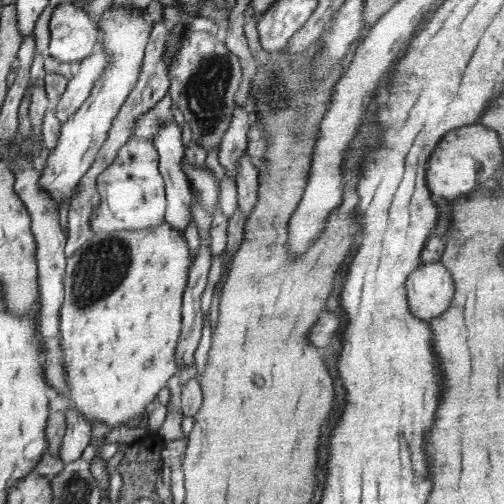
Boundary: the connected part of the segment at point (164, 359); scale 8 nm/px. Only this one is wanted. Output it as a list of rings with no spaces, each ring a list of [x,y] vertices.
[[[162,220],[162,224],[158,224],[158,226],[148,226],[142,230],[114,230],[110,233],[95,234],[71,257],[67,257],[58,337],[62,348],[64,375],[67,379],[65,384],[68,389],[61,396],[50,396],[49,409],[64,415],[68,410],[76,410],[83,420],[90,423],[102,422],[111,428],[118,426],[118,424],[127,424],[133,418],[148,412],[150,404],[157,400],[158,392],[167,385],[170,378],[176,373],[177,365],[174,354],[182,330],[182,301],[184,289],[188,283],[188,270],[190,270],[190,252],[184,233],[180,234],[178,230],[174,230],[166,220]]]

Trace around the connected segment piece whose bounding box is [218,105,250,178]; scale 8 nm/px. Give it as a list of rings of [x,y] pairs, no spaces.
[[[236,105],[230,120],[230,128],[227,128],[226,134],[222,136],[218,152],[220,164],[228,170],[232,178],[236,178],[240,156],[247,150],[248,129],[250,129],[248,109]]]

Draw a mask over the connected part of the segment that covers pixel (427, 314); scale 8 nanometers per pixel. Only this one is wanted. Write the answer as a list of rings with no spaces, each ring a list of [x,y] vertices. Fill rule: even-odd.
[[[440,261],[420,262],[406,279],[406,292],[412,315],[430,322],[448,309],[455,293],[454,280]]]

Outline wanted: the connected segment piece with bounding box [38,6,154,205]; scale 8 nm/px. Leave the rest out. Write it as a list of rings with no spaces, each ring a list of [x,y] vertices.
[[[124,7],[108,8],[97,20],[102,43],[110,57],[104,74],[96,80],[90,96],[78,110],[61,124],[60,135],[56,146],[49,152],[48,159],[40,175],[40,188],[46,190],[58,205],[64,198],[72,197],[74,188],[79,186],[80,179],[92,166],[100,147],[107,140],[108,132],[114,118],[123,108],[130,91],[136,86],[140,77],[146,42],[152,31],[152,23],[144,19],[144,11],[130,11]]]

